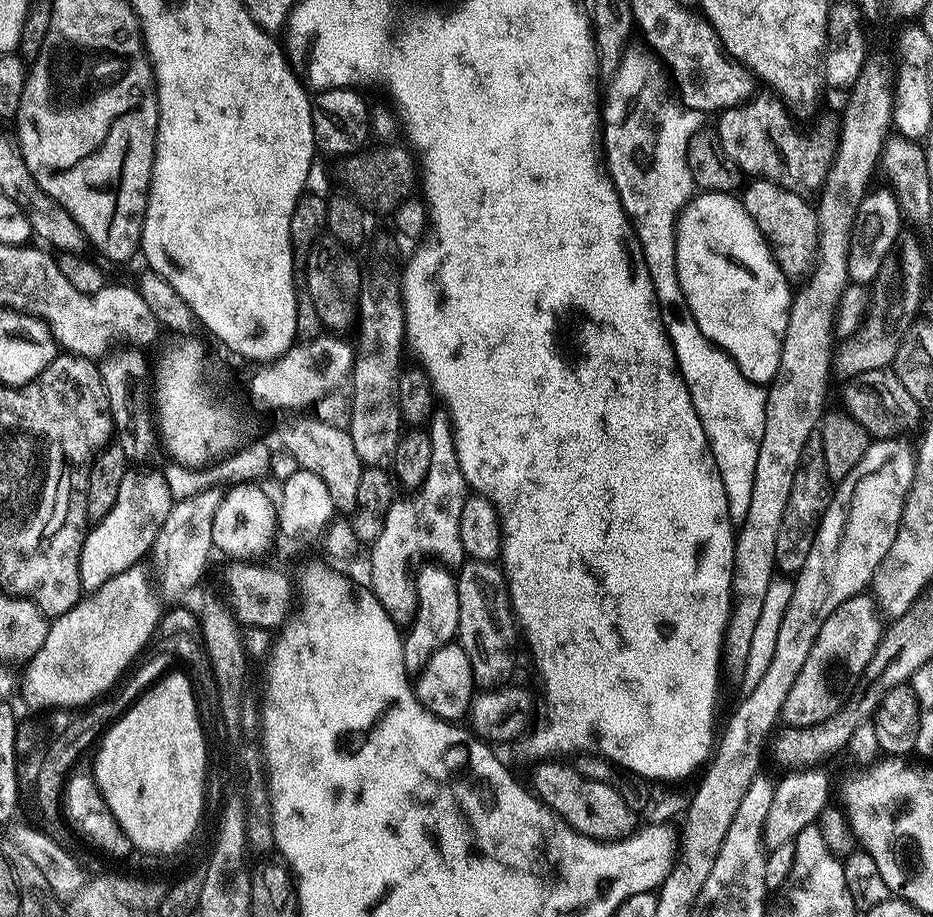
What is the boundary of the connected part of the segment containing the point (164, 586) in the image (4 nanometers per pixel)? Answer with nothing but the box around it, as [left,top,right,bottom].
[150,487,222,602]

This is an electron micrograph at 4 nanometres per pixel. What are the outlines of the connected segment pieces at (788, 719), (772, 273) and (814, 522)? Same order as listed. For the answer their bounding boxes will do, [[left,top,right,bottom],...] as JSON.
[[780,594,882,727],[676,191,794,386],[777,434,834,574]]

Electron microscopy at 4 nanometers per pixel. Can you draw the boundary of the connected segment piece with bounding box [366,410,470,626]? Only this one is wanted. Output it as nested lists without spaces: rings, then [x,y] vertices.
[[[443,410],[433,411],[426,431],[430,438],[430,470],[426,470],[426,478],[420,489],[415,491],[413,500],[397,498],[392,501],[382,534],[378,534],[370,546],[372,556],[369,555],[366,560],[370,565],[372,592],[398,626],[411,625],[416,616],[414,568],[412,572],[415,560],[424,562],[431,558],[449,570],[456,570],[466,559],[460,537],[460,519],[470,489],[458,462],[456,439],[452,436],[452,422],[448,413]]]

